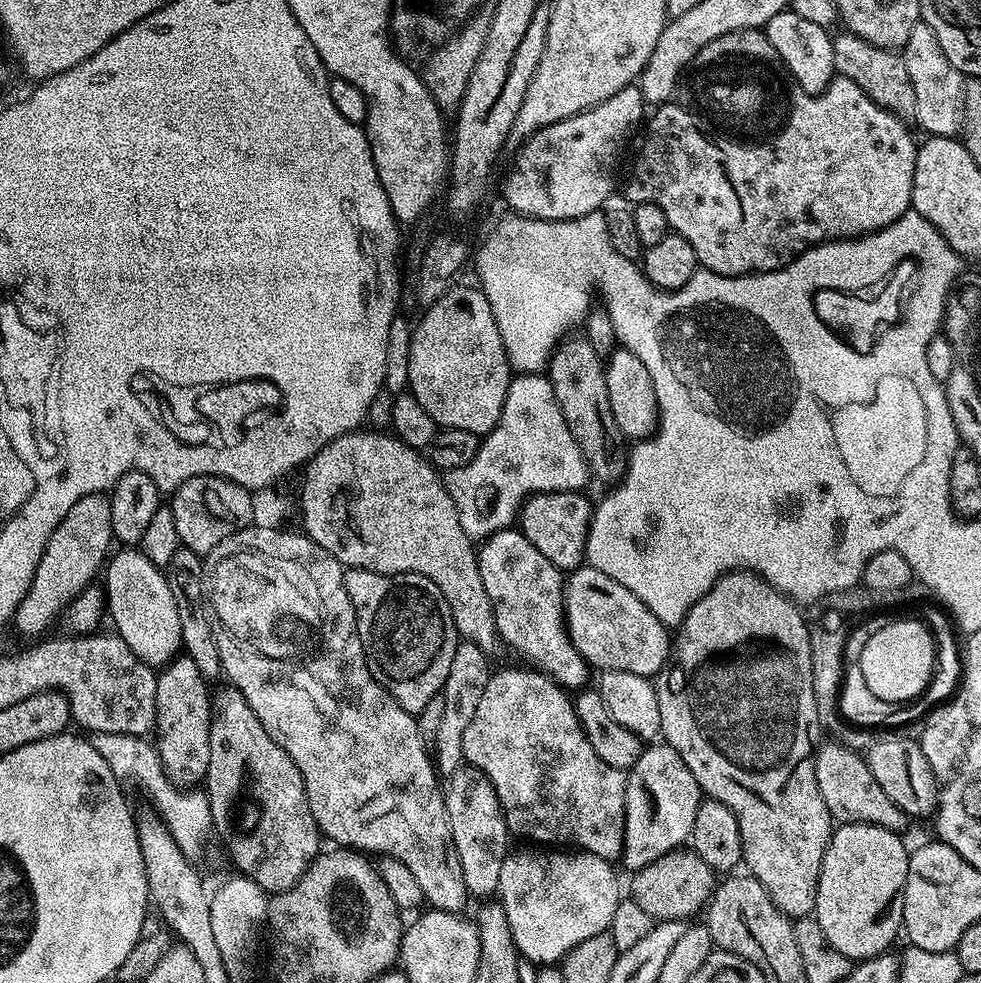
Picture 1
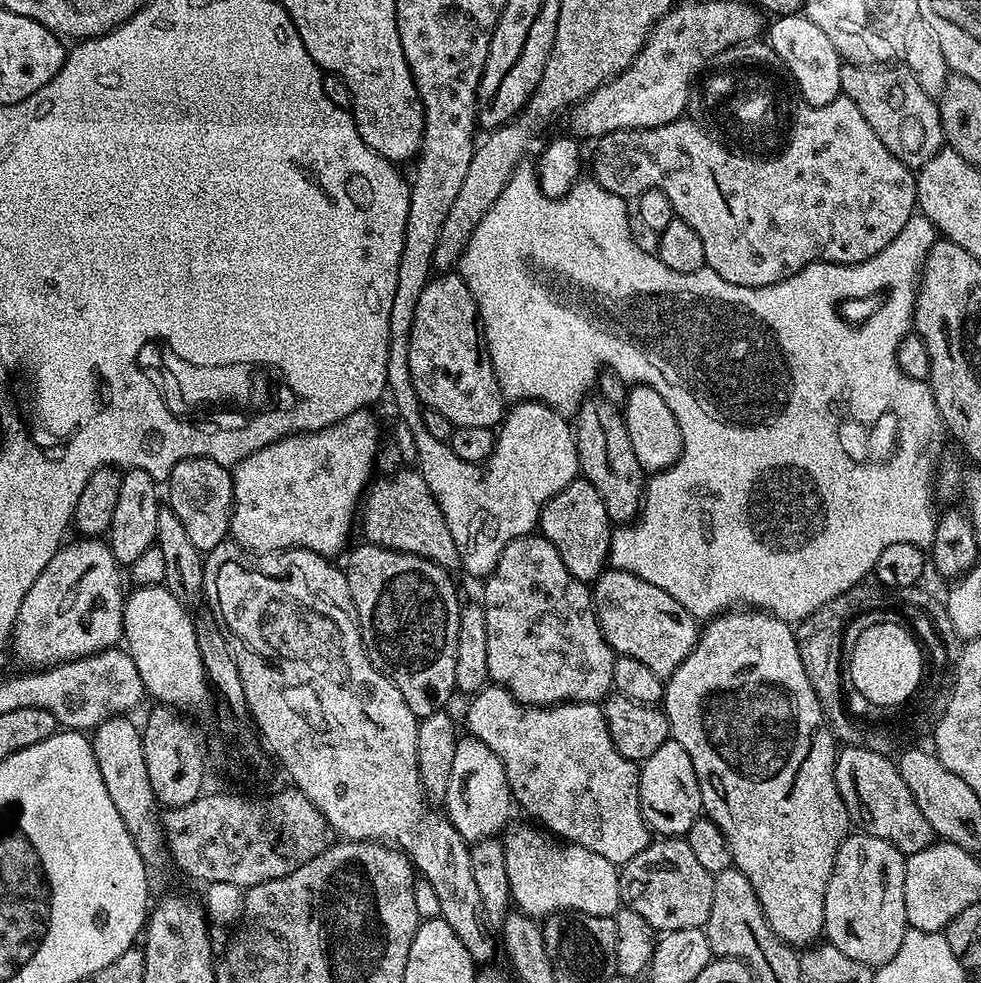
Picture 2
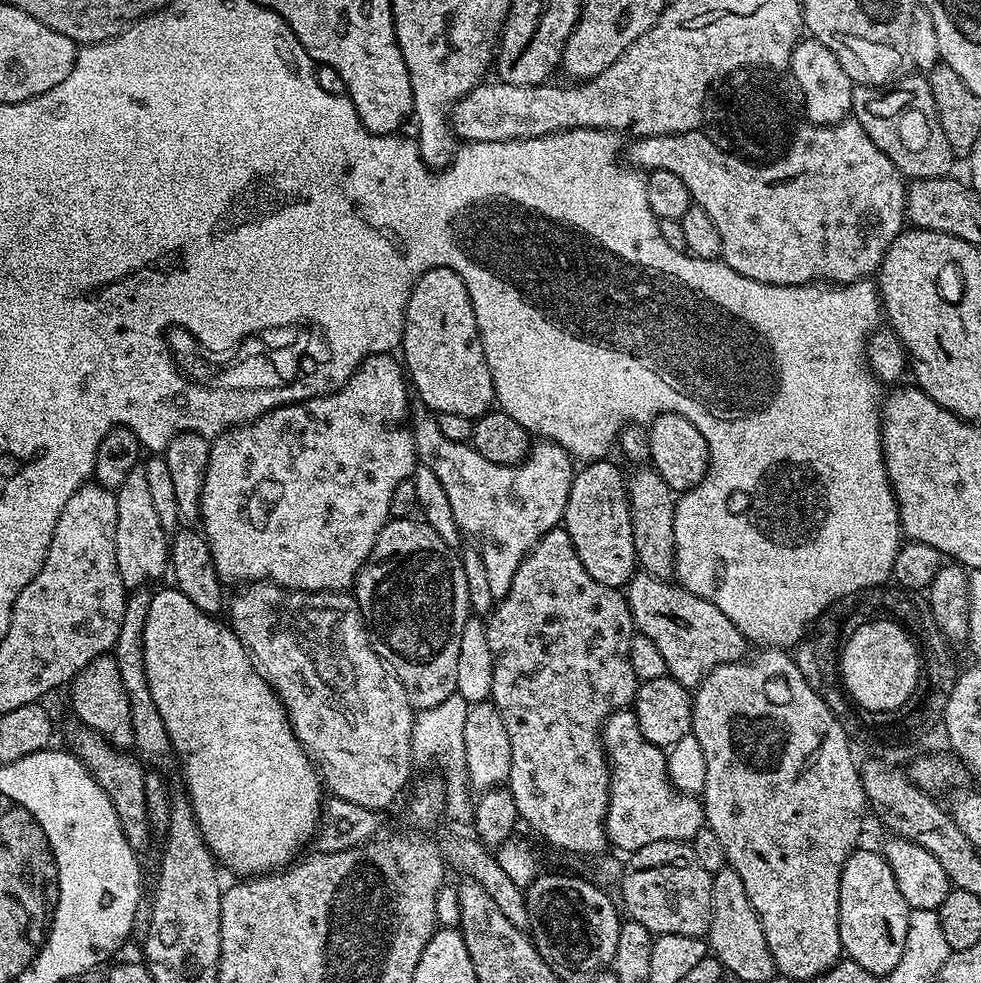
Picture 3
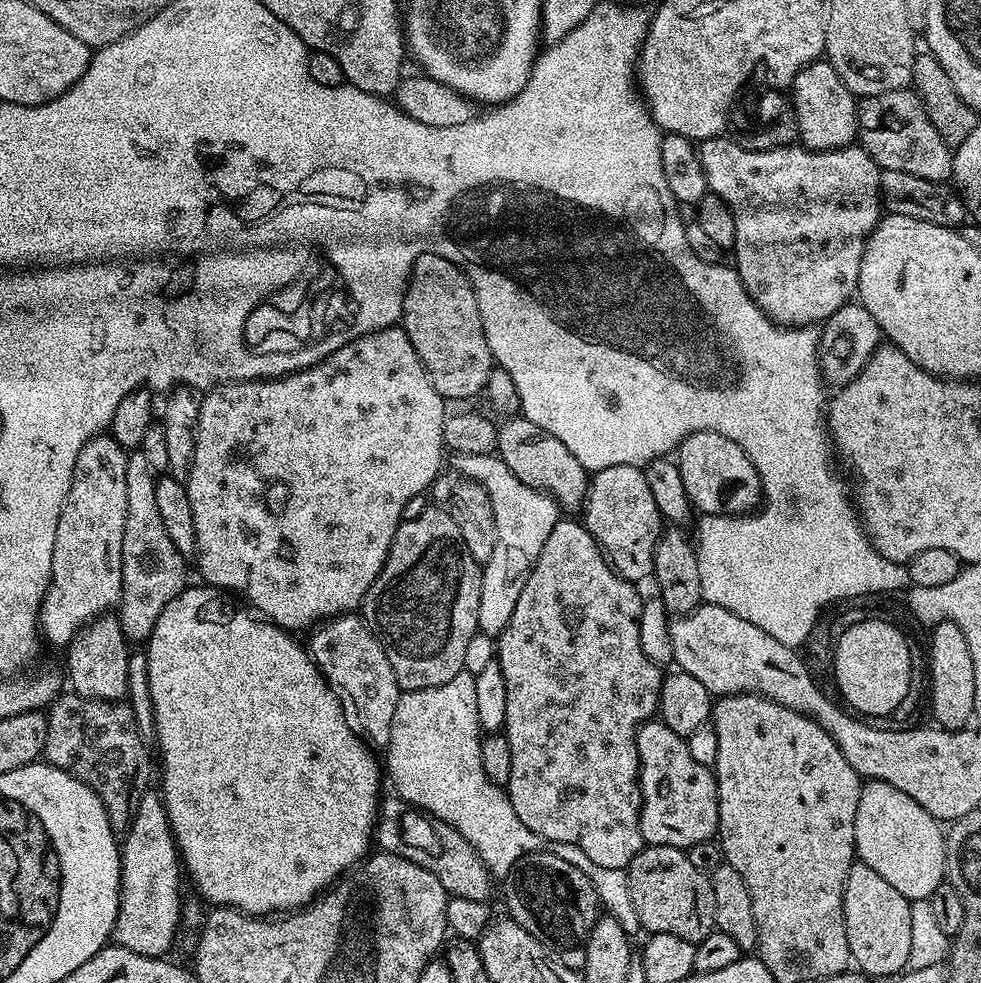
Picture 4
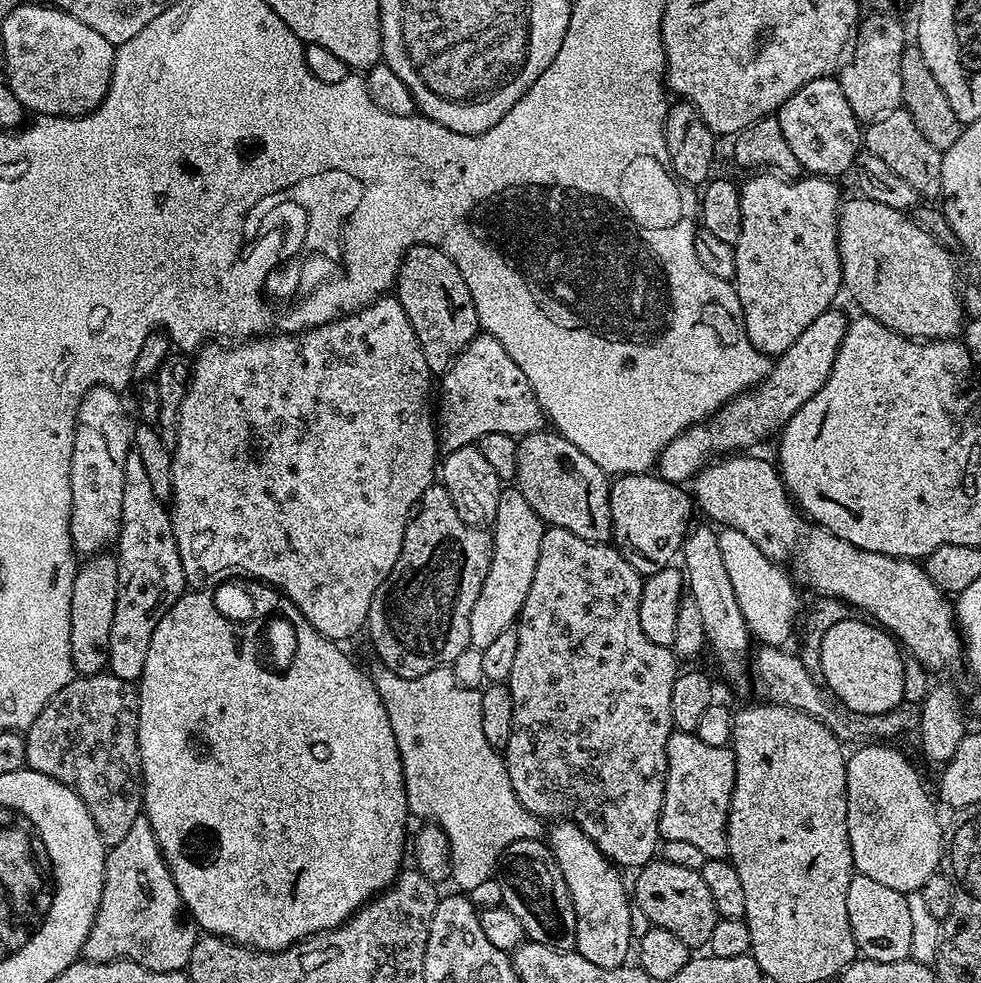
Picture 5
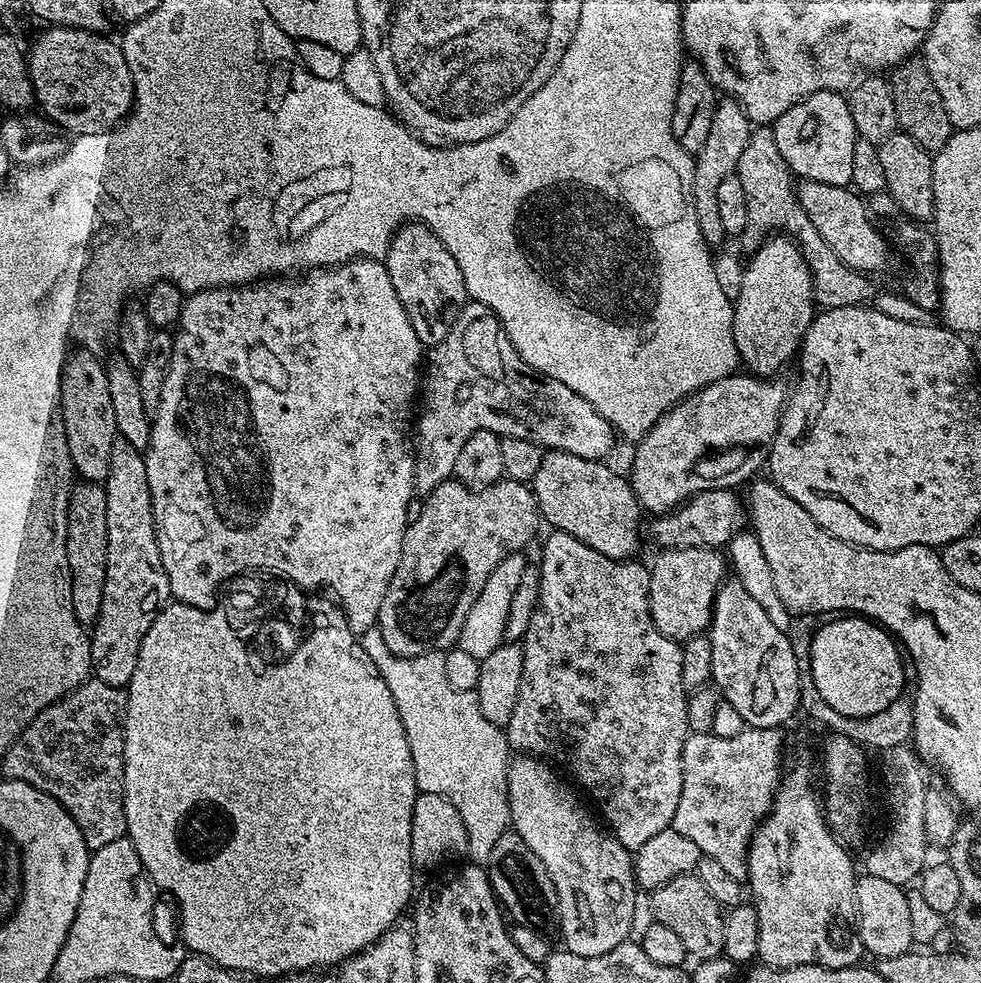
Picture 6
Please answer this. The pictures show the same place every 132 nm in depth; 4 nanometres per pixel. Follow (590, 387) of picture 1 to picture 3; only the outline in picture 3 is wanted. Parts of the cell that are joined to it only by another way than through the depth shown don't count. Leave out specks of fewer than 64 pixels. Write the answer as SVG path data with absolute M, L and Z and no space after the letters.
M640 466L633 476L627 477L630 522L634 534L636 563L647 575L671 581L676 570L676 547L674 546L674 514L677 497L670 486L651 466Z

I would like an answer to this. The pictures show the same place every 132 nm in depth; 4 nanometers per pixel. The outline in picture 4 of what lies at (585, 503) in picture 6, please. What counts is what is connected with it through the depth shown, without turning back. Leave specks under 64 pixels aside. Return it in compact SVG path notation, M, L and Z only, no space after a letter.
M520 414L508 419L512 418L513 420L499 425L496 443L496 452L500 460L506 462L510 474L526 482L526 486L551 496L561 509L579 509L584 503L584 495L588 489L589 469L582 462L578 462L578 458L574 458L574 454L570 454L570 450L566 450L562 442L558 442L554 434L542 430L542 426L534 426L534 422L524 419Z

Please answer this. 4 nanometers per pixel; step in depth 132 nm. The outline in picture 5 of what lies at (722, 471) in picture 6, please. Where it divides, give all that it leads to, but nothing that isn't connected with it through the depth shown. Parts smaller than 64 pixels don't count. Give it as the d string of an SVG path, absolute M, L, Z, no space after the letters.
M833 306L818 314L806 330L802 330L802 338L790 346L780 356L775 357L771 371L766 379L755 388L728 404L723 404L715 416L709 416L707 421L688 428L678 438L674 438L660 451L658 474L671 484L683 485L684 480L691 481L696 473L721 454L740 454L752 450L759 440L768 435L779 433L794 415L822 386L826 386L826 378L830 378L830 370L834 360L838 358L838 348L850 323L850 316L839 312L839 307Z

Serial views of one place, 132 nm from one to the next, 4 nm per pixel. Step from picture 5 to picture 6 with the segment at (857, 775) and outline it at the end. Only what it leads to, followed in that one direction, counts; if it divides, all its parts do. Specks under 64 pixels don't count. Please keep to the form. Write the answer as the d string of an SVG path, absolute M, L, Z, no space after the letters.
M907 743L894 746L879 753L880 764L884 767L884 780L888 783L888 804L892 807L892 825L884 841L864 860L863 871L874 878L883 878L901 886L915 881L926 867L930 845L922 822L924 810L924 772L920 758Z

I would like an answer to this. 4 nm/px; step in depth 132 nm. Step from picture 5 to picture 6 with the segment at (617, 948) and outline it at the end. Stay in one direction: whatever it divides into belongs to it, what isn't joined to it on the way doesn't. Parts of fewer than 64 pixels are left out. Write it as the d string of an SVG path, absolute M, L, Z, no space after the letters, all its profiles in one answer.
M516 754L509 759L510 828L520 835L530 850L534 850L534 854L538 854L542 866L546 866L546 874L550 874L554 882L556 911L560 914L558 932L564 935L563 947L579 956L606 954L628 940L630 924L634 922L634 906L638 899L634 856L616 841L611 832L601 827L595 815L592 817L580 805L579 798L560 781L559 775L561 773L551 763L535 756Z

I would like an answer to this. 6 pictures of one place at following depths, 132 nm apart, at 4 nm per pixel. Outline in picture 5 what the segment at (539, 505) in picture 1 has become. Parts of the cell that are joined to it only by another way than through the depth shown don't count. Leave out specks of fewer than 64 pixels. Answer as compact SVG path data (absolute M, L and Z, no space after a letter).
M648 472L620 474L611 481L610 514L614 544L641 577L653 576L658 574L658 570L669 567L683 549L684 538L693 523L692 508L694 512L693 497L689 493L687 496L684 490L681 485L671 484L659 474Z

